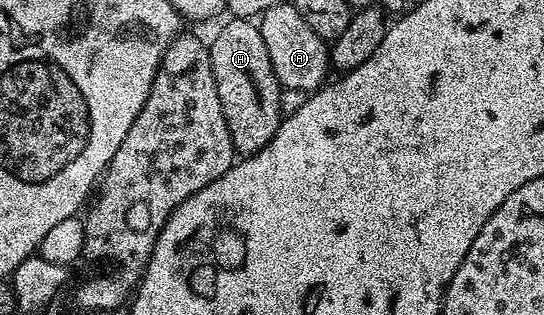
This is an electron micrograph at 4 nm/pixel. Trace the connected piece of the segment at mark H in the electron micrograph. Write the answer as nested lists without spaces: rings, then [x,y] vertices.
[[[247,18],[228,19],[229,23],[208,43],[211,72],[215,76],[215,92],[223,104],[223,120],[231,134],[231,144],[238,155],[257,154],[269,143],[279,128],[281,91],[283,89],[271,68],[267,44],[263,44],[260,25]]]

